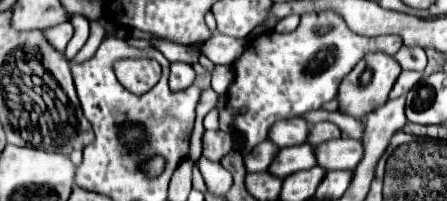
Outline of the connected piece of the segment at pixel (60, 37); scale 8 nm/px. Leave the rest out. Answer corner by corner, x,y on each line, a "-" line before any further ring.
62,23
60,27
50,27
48,31
44,31
44,35
52,43
52,47
56,47
58,51
64,51
66,45
68,45
68,41
74,35
74,29
72,29
70,23

